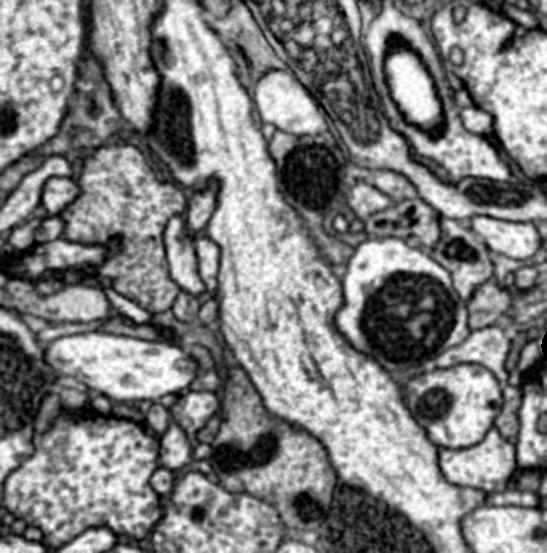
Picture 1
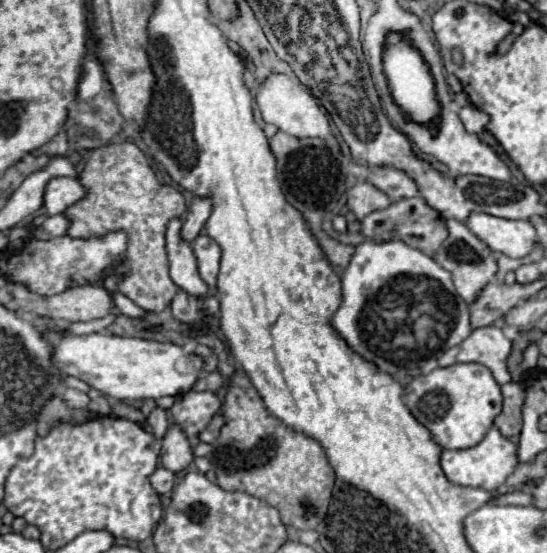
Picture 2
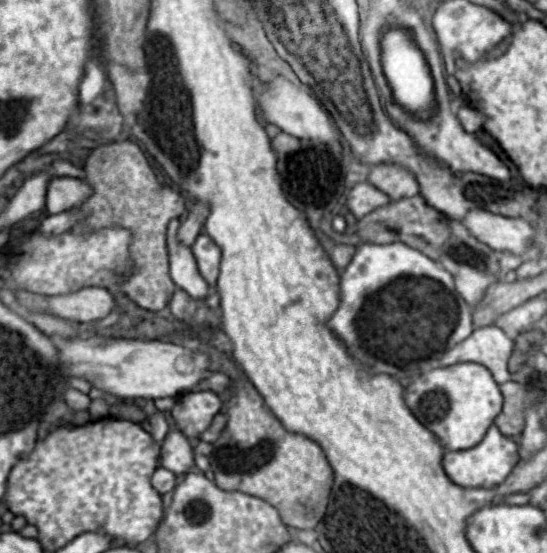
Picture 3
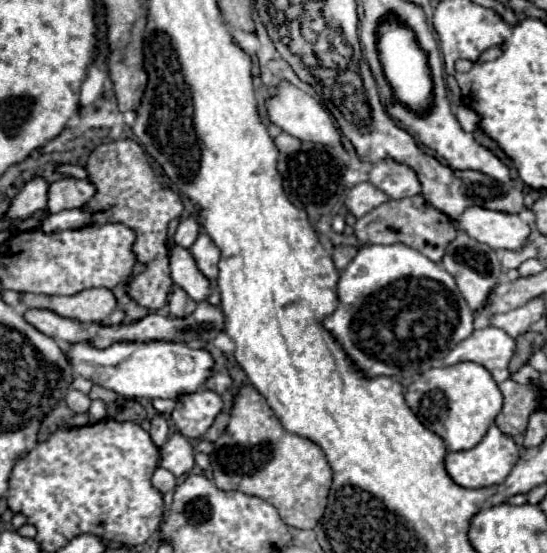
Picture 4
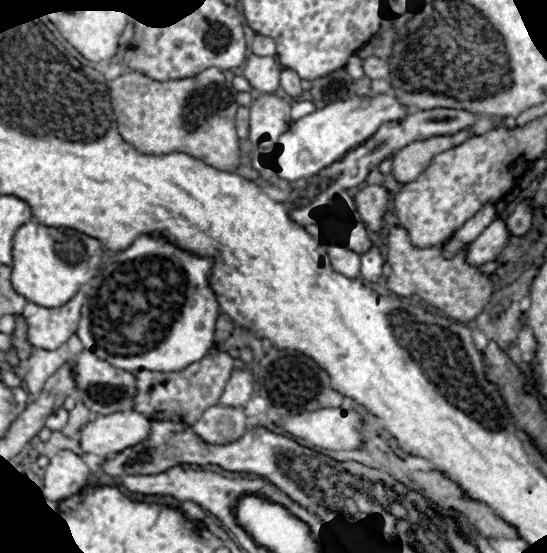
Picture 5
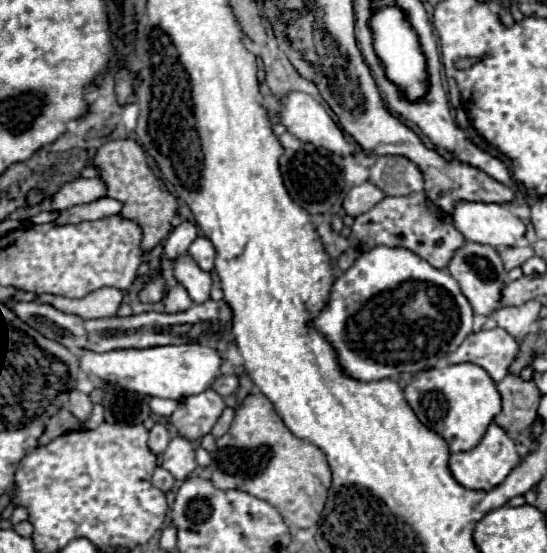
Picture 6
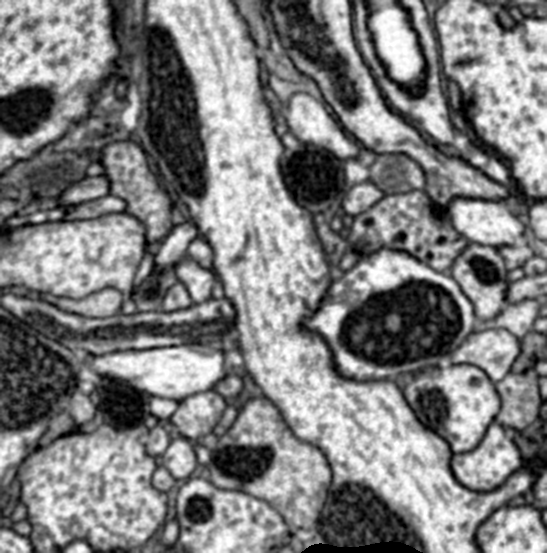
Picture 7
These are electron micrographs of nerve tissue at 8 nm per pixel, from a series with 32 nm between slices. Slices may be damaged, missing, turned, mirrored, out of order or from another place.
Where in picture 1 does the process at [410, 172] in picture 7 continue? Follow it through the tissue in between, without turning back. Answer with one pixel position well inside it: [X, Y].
[398, 187]

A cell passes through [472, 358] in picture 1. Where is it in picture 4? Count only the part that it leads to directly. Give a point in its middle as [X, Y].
[491, 347]

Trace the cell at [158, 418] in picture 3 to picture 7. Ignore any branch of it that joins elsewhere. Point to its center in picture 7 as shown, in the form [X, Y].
[158, 442]

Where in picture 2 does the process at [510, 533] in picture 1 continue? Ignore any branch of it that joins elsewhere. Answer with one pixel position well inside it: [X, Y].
[514, 543]

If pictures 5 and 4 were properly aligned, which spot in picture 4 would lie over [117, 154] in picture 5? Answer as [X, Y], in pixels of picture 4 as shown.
[344, 462]

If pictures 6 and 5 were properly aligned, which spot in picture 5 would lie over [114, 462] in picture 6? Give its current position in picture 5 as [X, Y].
[314, 35]

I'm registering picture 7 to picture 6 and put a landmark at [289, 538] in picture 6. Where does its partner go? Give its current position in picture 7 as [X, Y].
[289, 538]

